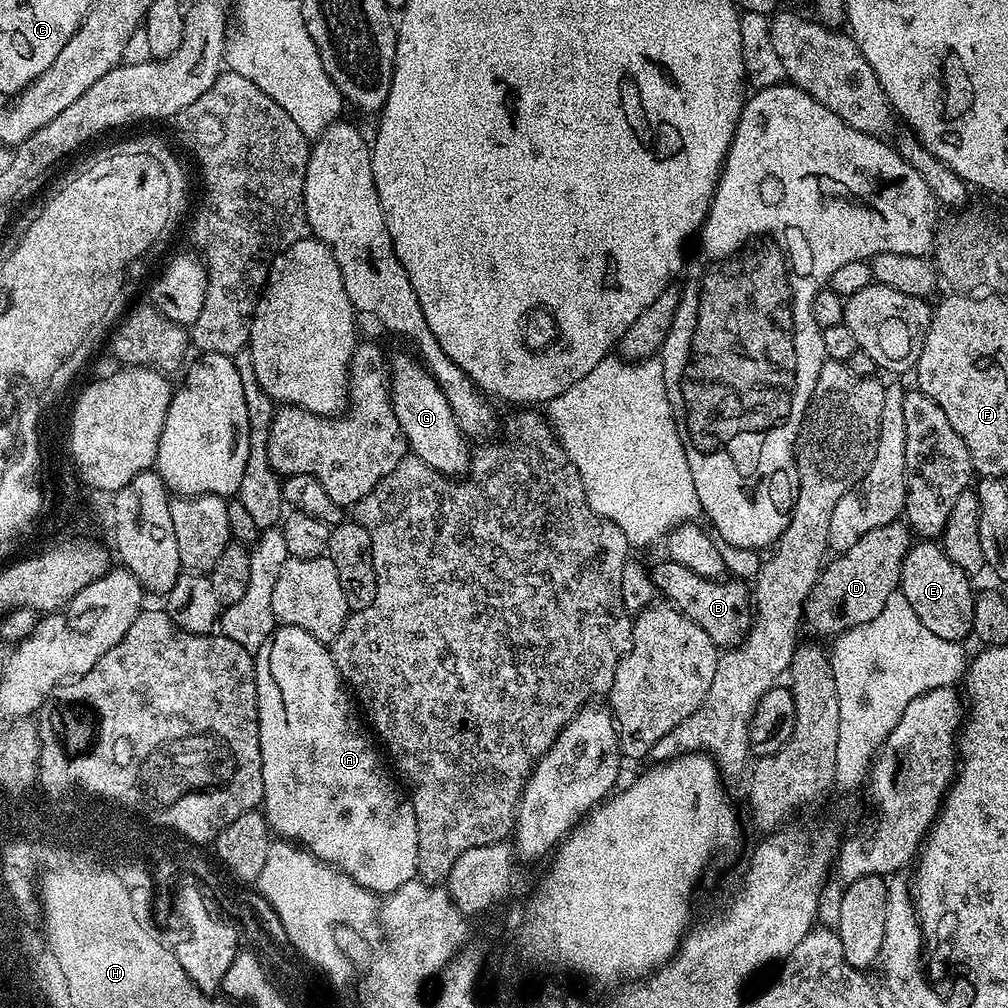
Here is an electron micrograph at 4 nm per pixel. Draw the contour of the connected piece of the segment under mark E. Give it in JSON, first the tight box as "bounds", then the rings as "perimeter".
{"bounds":[898,542,977,642],"perimeter":[[[916,542],[902,562],[898,592],[906,598],[906,602],[910,602],[914,614],[918,614],[922,626],[926,626],[930,634],[964,642],[972,636],[974,602],[977,597],[968,580],[971,580],[969,573],[964,572],[960,566],[954,566],[939,543]]]}

